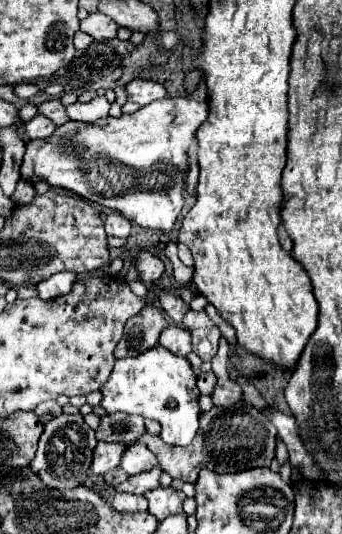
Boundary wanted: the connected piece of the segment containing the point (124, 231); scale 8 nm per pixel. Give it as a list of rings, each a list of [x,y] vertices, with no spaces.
[[[110,213],[106,217],[104,227],[106,227],[106,235],[114,235],[114,237],[122,237],[122,239],[126,239],[130,235],[130,221],[116,213]]]

